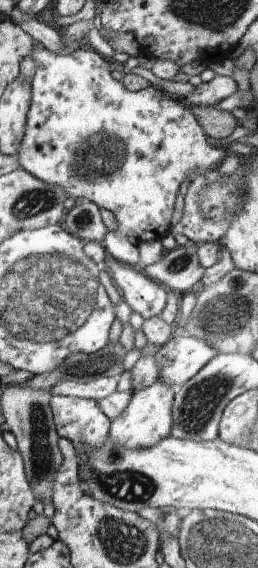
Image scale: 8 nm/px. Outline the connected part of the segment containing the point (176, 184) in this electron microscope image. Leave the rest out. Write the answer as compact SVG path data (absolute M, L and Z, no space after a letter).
M34 43L31 56L35 59L37 68L35 69L35 76L33 77L31 85L32 97L27 113L25 134L20 143L19 153L17 154L20 167L30 172L39 180L42 180L44 183L64 188L67 197L72 197L72 199L74 199L74 197L84 197L86 200L94 202L101 210L111 211L115 215L117 229L114 232L108 231L105 237L103 247L106 251L106 255L112 256L117 262L140 267L140 256L133 250L133 247L129 243L129 239L134 238L143 242L144 240L155 240L156 238L165 237L170 232L168 229L170 227L170 221L172 221L172 213L174 213L174 203L176 203L178 189L180 189L180 185L182 185L182 182L186 179L186 175L195 171L200 176L203 175L204 172L212 171L216 169L216 167L223 162L226 155L228 155L226 148L218 148L214 145L210 145L206 132L202 129L202 126L198 123L198 120L191 110L192 105L204 107L218 105L222 100L238 91L236 81L234 81L232 76L219 76L216 74L211 81L202 82L196 87L194 92L183 97L182 101L178 103L176 99L167 97L161 89L152 85L135 92L128 91L122 82L110 76L111 60L103 57L87 45L70 55L60 56L48 51L46 48L42 47L40 43L38 46Z

